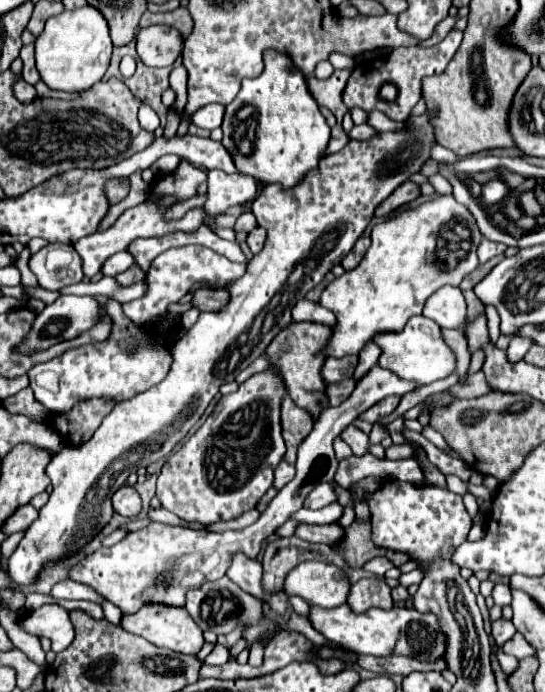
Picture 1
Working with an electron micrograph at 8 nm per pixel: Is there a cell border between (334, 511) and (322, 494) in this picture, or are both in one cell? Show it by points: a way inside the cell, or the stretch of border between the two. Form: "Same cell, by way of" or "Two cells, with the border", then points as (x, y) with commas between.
Two cells, with the border (304, 507), (306, 508), (306, 511), (319, 510), (323, 507), (326, 507), (327, 505), (331, 505), (331, 503), (337, 502)

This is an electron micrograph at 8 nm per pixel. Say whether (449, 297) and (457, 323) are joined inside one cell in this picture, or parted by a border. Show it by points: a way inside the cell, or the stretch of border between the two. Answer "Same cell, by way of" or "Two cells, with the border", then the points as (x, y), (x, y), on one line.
Same cell, by way of (450, 310)

